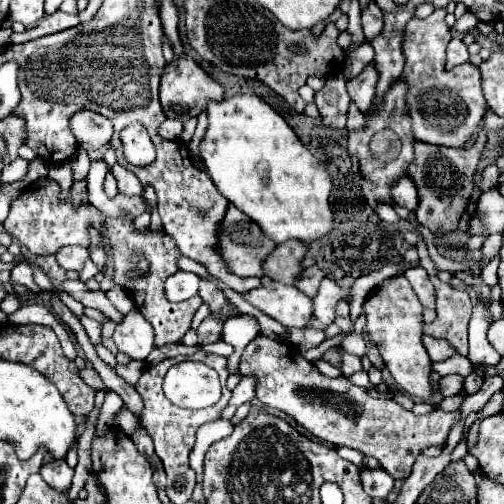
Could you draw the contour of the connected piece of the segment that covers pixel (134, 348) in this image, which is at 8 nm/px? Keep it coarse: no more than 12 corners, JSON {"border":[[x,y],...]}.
{"border":[[138,309],[116,325],[114,341],[132,361],[154,349],[154,331]]}

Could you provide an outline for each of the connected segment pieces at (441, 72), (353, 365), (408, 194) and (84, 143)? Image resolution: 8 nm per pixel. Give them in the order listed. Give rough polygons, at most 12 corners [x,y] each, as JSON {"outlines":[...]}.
{"outlines":[[[446,9],[406,23],[418,141],[464,147],[486,113],[480,69],[446,69]],[[342,349],[342,371],[346,377],[362,371],[360,357]],[[410,177],[394,183],[394,201],[410,211],[418,207],[418,193]],[[78,111],[70,129],[86,151],[102,149],[112,123],[94,111]]]}

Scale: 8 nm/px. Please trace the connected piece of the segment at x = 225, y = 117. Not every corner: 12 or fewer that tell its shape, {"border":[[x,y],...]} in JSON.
{"border":[[256,95],[210,103],[218,191],[274,243],[334,229],[332,179]]}

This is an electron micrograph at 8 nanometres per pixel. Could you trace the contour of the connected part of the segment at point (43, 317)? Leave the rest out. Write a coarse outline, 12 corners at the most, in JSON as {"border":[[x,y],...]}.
{"border":[[26,305],[8,317],[14,325],[36,323],[56,333],[64,355],[76,359],[66,327],[44,305]]}

